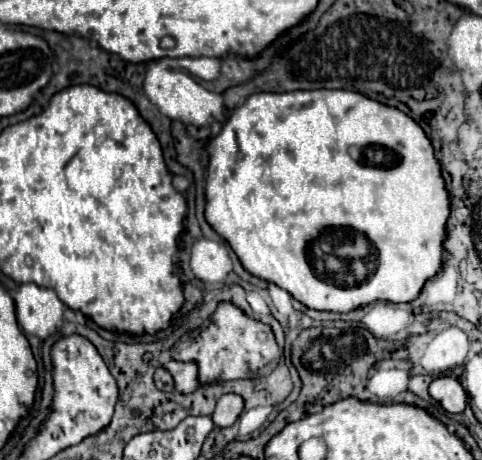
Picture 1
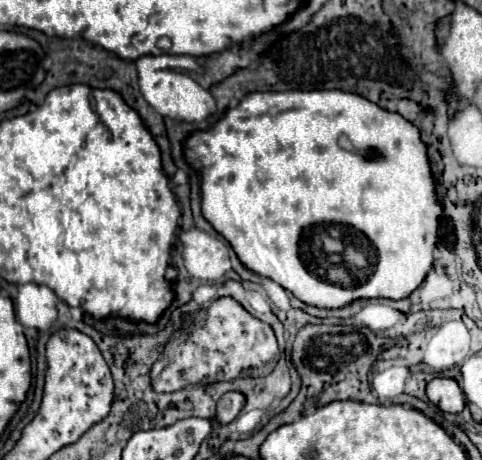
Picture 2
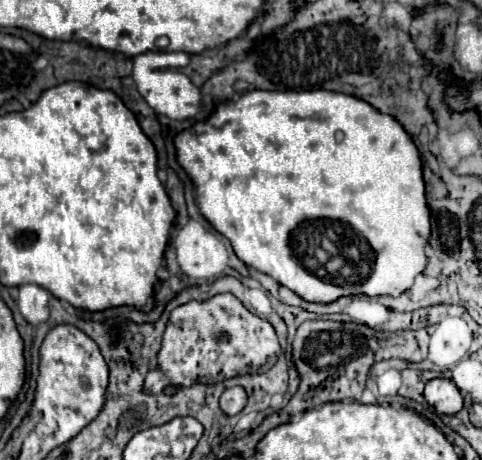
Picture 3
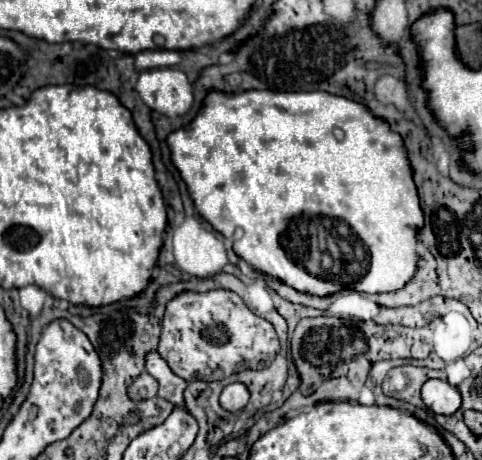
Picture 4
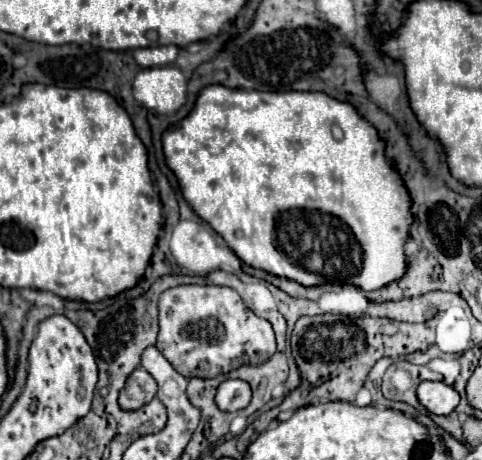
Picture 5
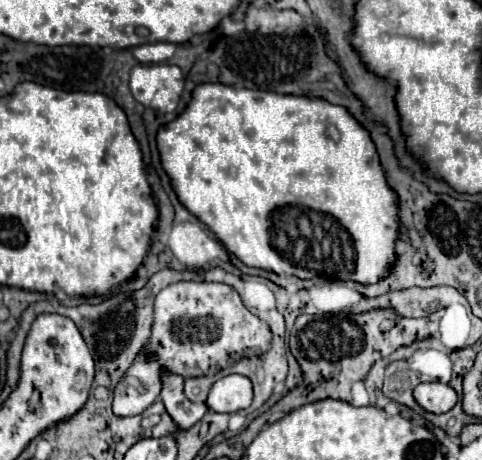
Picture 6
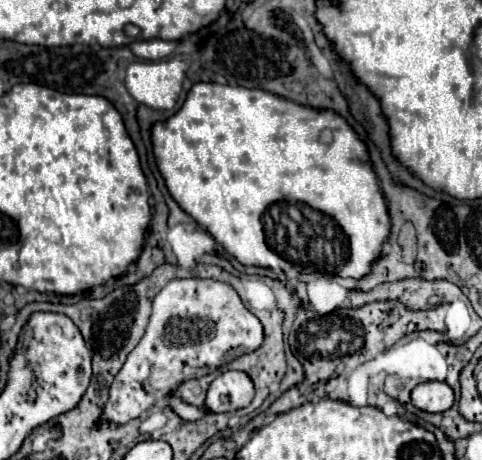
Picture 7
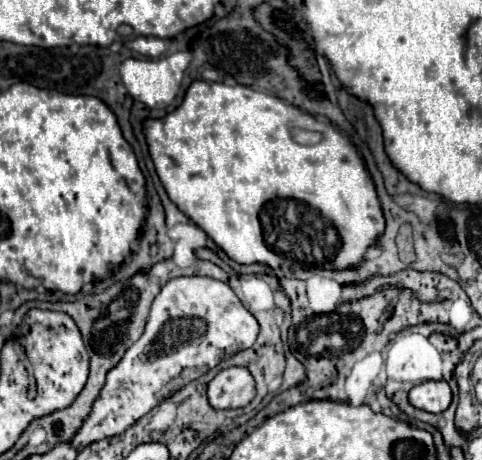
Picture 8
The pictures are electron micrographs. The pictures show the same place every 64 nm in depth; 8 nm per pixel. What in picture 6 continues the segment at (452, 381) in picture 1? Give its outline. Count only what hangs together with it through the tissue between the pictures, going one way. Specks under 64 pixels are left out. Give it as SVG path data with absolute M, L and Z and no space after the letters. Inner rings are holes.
M424 382L414 388L414 398L416 402L432 414L444 414L454 408L458 402L458 394L450 384L442 382Z

